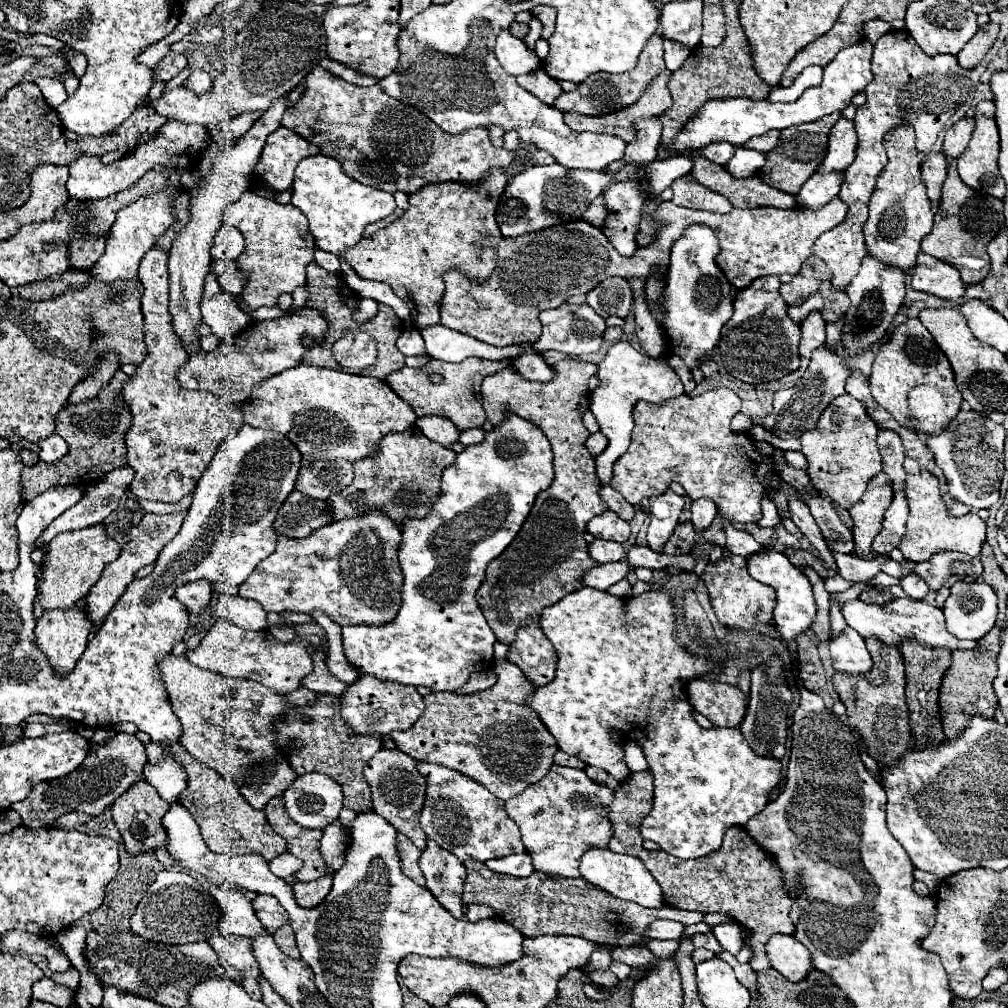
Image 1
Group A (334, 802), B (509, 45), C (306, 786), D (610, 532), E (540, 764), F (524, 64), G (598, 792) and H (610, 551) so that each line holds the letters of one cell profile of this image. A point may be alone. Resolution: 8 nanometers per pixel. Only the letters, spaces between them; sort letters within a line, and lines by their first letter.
A C
B F
D
E
G
H

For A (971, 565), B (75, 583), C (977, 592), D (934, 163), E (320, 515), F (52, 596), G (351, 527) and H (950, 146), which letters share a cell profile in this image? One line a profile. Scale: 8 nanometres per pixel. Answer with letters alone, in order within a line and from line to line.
A
B F
C
D
E
G
H

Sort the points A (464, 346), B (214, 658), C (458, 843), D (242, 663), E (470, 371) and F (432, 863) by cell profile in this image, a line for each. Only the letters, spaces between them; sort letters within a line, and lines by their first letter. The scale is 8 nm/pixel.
A
B D
C
E
F

